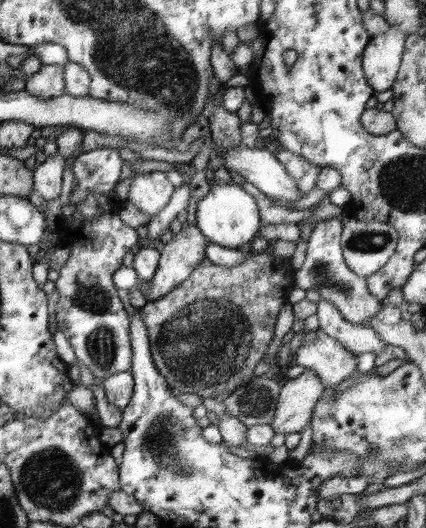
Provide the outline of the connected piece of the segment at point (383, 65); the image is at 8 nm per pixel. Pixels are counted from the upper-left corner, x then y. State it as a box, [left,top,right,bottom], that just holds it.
[362,26,407,93]

